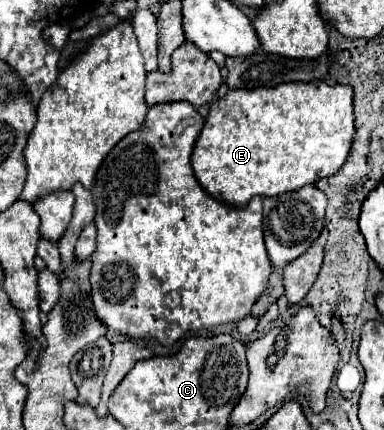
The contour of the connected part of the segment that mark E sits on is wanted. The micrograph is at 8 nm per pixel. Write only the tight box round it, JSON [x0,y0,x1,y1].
[192,80,354,206]

